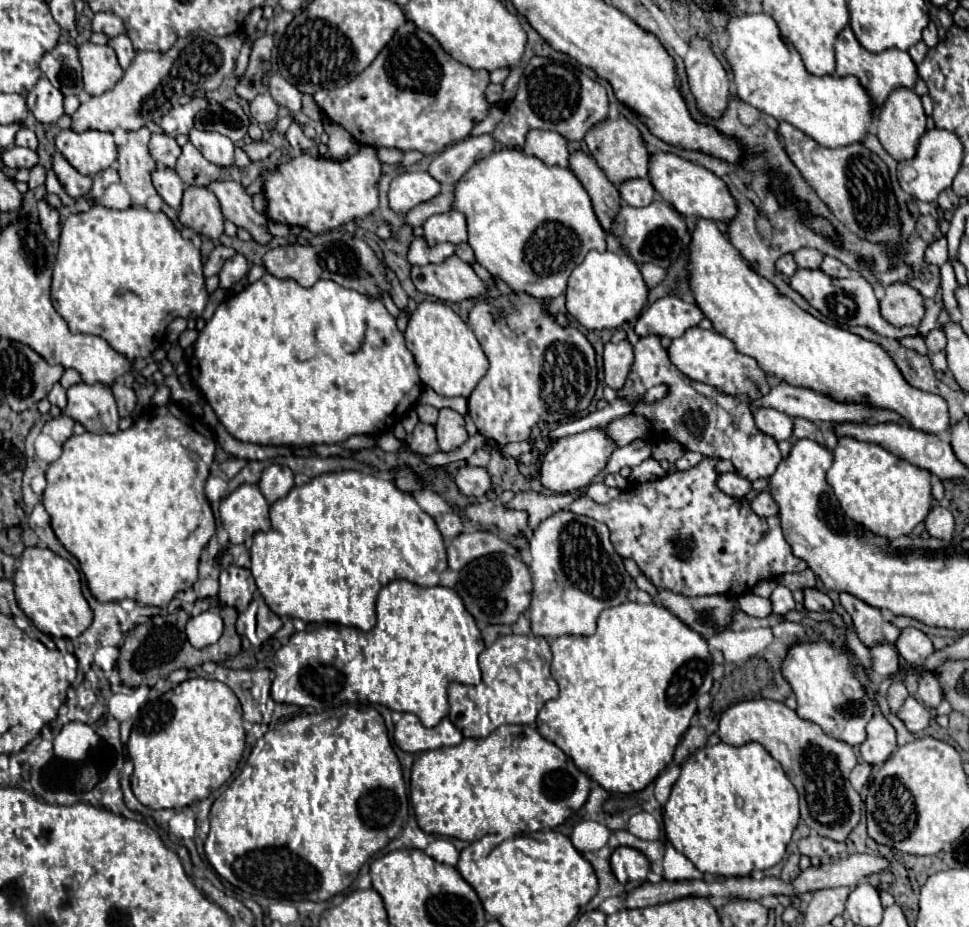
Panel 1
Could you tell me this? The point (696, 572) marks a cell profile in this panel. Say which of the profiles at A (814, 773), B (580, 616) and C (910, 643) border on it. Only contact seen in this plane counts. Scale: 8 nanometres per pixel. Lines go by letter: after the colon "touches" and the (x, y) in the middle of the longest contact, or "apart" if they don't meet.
A: apart
B: touches (604, 524)
C: apart

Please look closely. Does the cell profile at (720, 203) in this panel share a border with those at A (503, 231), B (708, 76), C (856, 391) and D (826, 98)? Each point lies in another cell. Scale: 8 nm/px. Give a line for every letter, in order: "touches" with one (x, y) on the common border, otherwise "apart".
A: apart
B: apart
C: touches (708, 220)
D: apart

